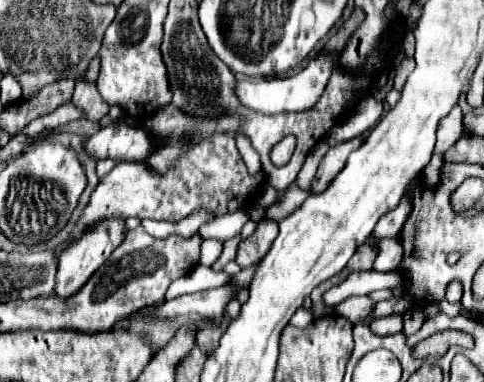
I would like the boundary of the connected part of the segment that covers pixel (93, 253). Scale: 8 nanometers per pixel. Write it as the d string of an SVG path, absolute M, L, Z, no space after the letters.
M113 219L113 221L101 221L95 227L91 227L89 233L85 233L81 239L77 239L75 243L71 243L63 255L59 257L57 263L57 275L55 275L55 295L67 299L71 295L75 295L75 291L79 291L79 287L83 287L83 283L87 283L87 279L107 261L107 257L113 253L113 249L123 241L125 237L125 225L123 219Z

